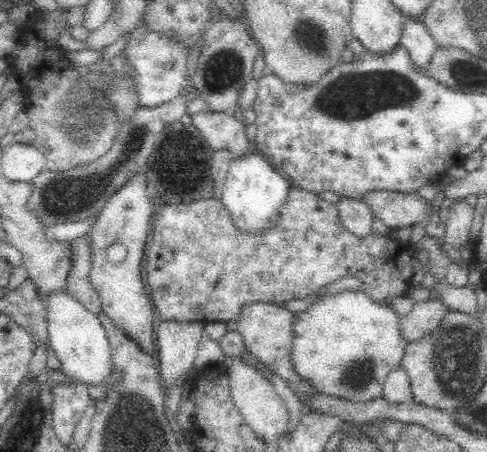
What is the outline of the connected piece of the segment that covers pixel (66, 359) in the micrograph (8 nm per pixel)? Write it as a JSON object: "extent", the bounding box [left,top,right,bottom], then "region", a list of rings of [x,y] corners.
{"extent":[45,288,111,385],"region":[[[68,288],[49,291],[45,298],[48,321],[48,343],[60,361],[62,371],[76,382],[89,385],[106,384],[111,373],[111,348],[105,328],[92,311],[89,311]]]}

